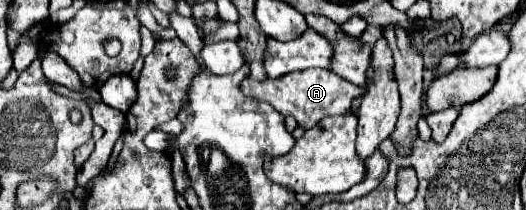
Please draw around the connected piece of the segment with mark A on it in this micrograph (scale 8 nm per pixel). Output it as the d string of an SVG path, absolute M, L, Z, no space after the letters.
M307 69L307 71L295 71L281 75L277 79L265 79L265 81L251 81L245 79L241 83L241 89L245 95L255 97L257 101L265 101L271 107L275 107L281 115L293 115L297 123L305 129L313 127L319 119L325 115L343 115L351 111L351 99L357 95L363 95L365 89L357 87L349 81L343 81L339 75L335 75L329 69Z

